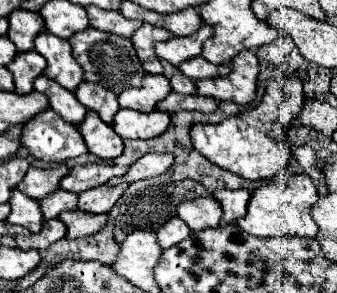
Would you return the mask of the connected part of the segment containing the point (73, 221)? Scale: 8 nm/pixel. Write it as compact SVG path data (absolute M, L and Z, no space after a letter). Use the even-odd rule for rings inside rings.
M76 210L76 212L62 212L58 216L66 228L68 228L68 234L66 238L80 238L80 236L90 236L90 234L96 234L98 230L104 228L108 216L106 214L88 214L88 212L82 212L82 210Z

